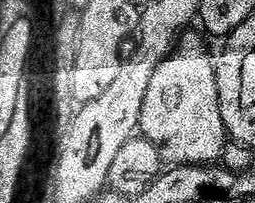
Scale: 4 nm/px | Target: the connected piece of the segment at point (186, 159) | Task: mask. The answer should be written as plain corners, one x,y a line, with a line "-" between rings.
193,34
181,35
168,58
159,65
159,69
155,69
155,77
151,77
147,98
143,101
140,134
159,149
162,164
170,168
216,164
227,146
217,64
205,48
206,40
200,34

